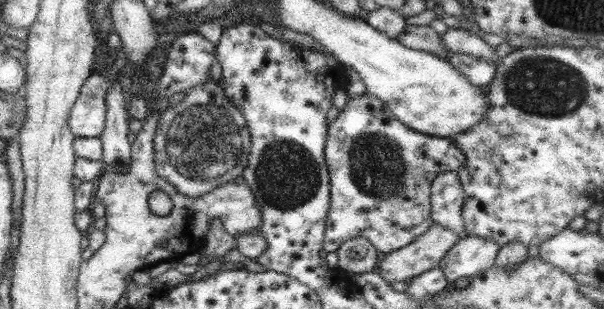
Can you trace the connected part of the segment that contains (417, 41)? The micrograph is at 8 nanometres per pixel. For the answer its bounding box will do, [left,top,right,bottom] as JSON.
[396,25,451,60]

